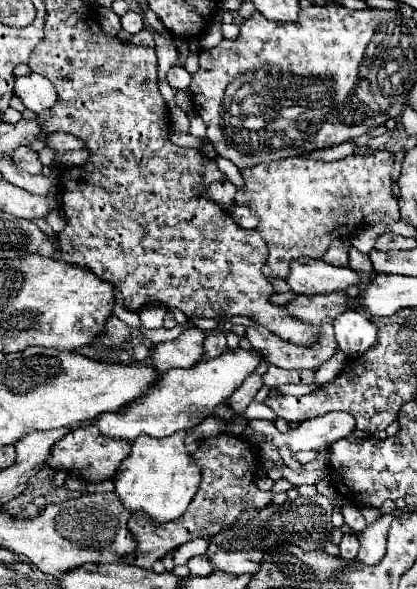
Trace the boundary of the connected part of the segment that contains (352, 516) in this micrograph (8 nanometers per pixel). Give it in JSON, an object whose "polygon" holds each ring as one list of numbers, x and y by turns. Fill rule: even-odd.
{"polygon":[[345,503,341,513,343,513,343,517,345,517,345,523,347,523,355,533,361,533,361,531,367,527,367,521,365,521,365,517,359,513,357,505]]}

